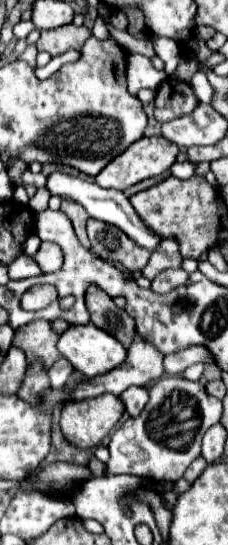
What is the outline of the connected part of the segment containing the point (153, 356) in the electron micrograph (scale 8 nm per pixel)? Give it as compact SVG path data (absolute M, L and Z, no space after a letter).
M135 334L133 338L135 340L129 346L127 360L119 368L93 378L89 384L77 386L73 400L83 400L105 392L113 392L119 396L129 386L149 386L165 374L161 352L157 352L157 348L153 348L153 344L149 344L139 334Z

